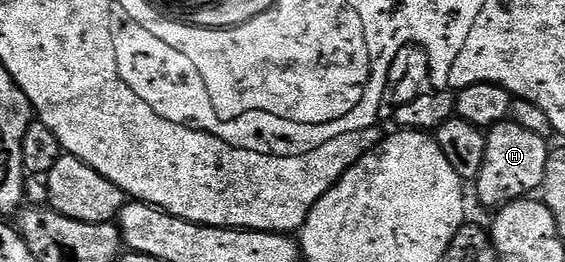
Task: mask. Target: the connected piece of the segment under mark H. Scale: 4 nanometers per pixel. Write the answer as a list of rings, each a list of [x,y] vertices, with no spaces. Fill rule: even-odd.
[[[514,122],[495,123],[493,127],[487,128],[486,157],[482,161],[479,177],[474,181],[477,197],[491,209],[499,209],[506,203],[513,203],[516,199],[539,192],[544,186],[549,150],[547,138]]]

